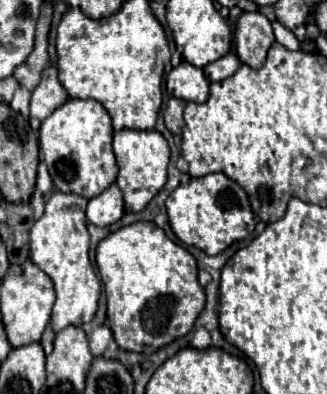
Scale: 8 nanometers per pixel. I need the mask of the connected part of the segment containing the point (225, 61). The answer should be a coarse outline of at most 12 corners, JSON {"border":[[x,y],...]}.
{"border":[[229,53],[203,67],[209,81],[223,81],[239,69],[237,55]]}

